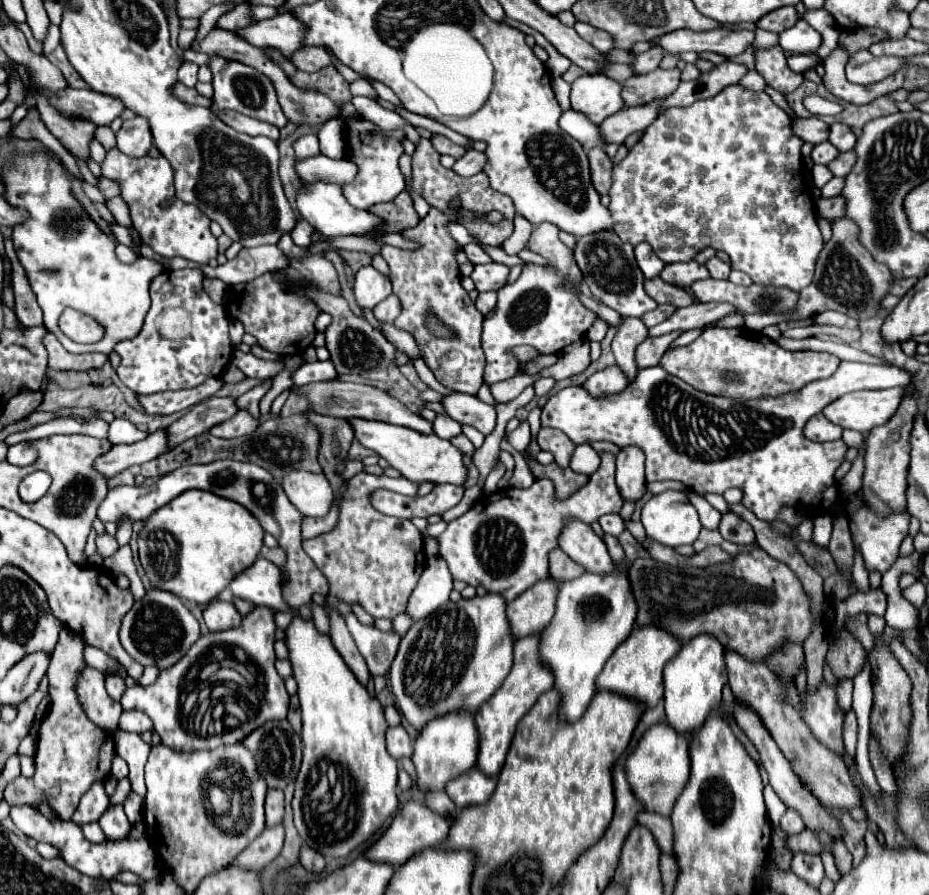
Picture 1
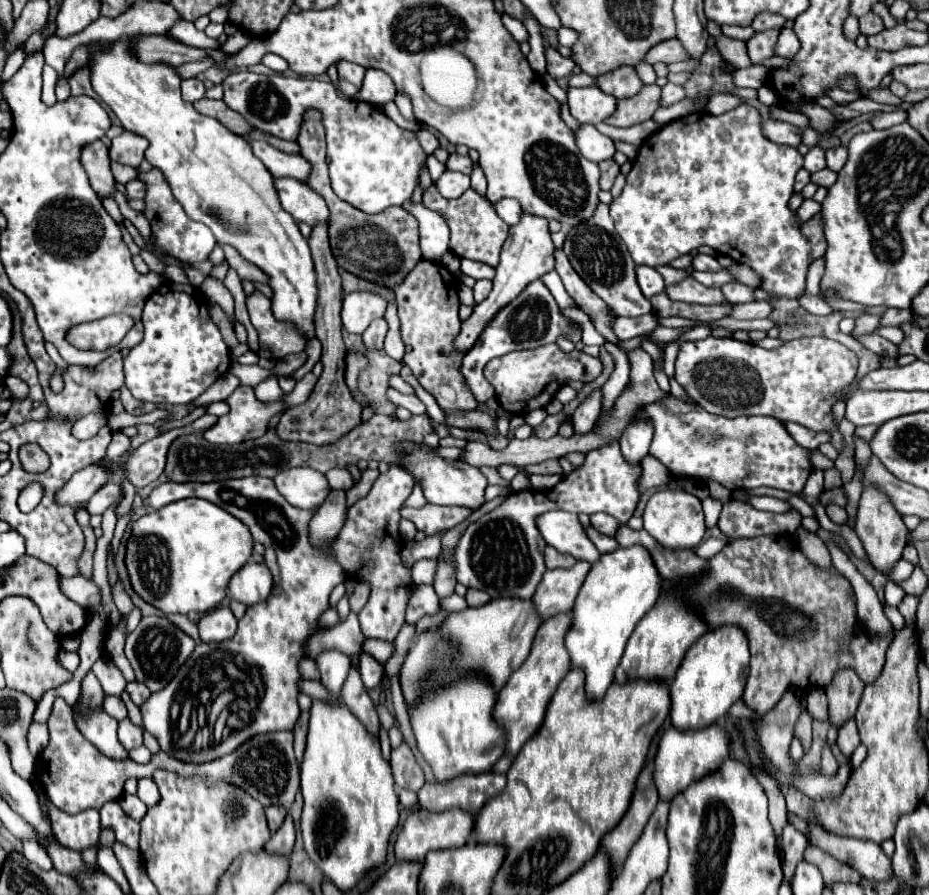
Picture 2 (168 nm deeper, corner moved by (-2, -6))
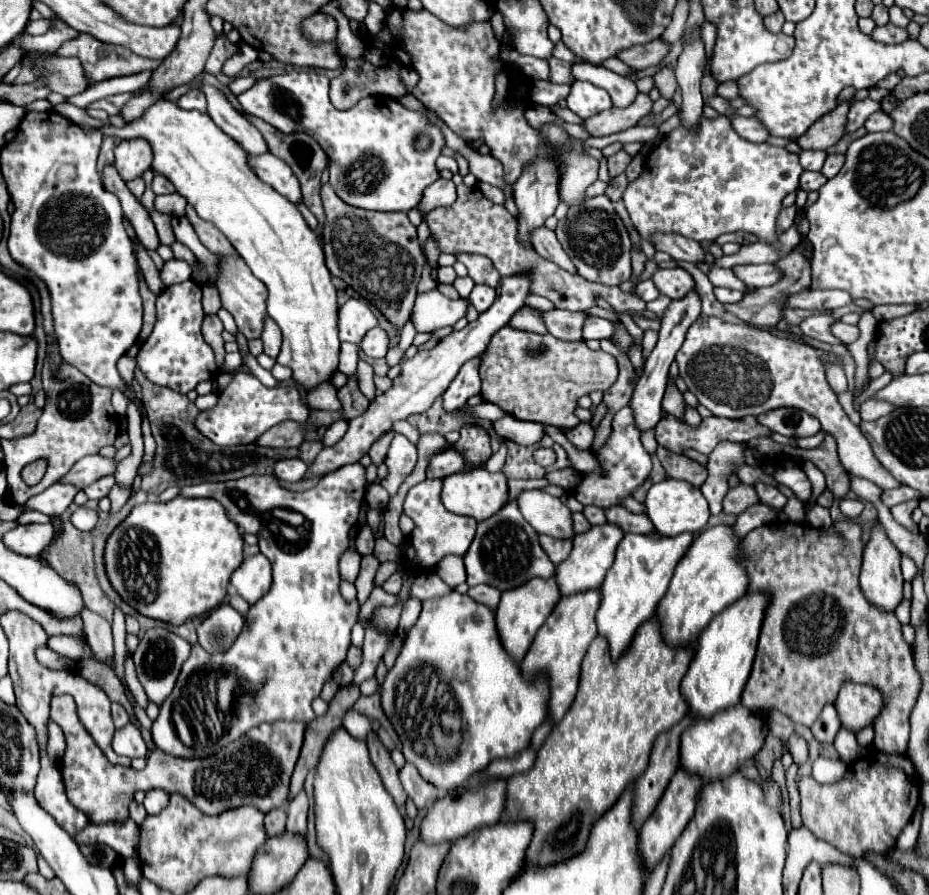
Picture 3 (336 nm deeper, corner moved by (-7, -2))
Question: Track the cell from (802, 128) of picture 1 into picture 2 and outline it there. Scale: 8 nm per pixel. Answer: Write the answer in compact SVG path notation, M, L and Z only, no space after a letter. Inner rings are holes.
M770 119L770 121L762 123L762 131L770 141L780 143L780 145L798 147L802 143L802 129L796 125L790 125L790 123Z

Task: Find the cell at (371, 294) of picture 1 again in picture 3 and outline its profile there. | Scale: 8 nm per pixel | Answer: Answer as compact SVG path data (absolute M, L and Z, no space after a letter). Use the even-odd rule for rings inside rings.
M349 299L339 309L339 339L359 343L369 329L377 325L377 319L363 299Z

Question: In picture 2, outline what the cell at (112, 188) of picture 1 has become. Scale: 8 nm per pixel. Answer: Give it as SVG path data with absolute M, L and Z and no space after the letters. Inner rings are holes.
M138 179L128 181L128 185L126 185L126 197L128 199L142 199L144 197L144 183L138 181Z

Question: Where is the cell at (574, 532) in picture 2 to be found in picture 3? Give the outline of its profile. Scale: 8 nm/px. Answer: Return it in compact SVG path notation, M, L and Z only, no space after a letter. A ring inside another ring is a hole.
M531 489L531 491L521 491L515 499L521 509L521 515L533 525L537 533L555 539L573 537L571 511L557 497L541 489Z

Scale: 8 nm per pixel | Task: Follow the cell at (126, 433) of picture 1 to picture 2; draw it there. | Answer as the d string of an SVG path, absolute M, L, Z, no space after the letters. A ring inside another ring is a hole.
M112 431L112 441L108 445L108 455L106 457L112 459L112 461L118 461L118 457L122 453L126 453L128 449L130 449L130 437L120 433L120 431Z

